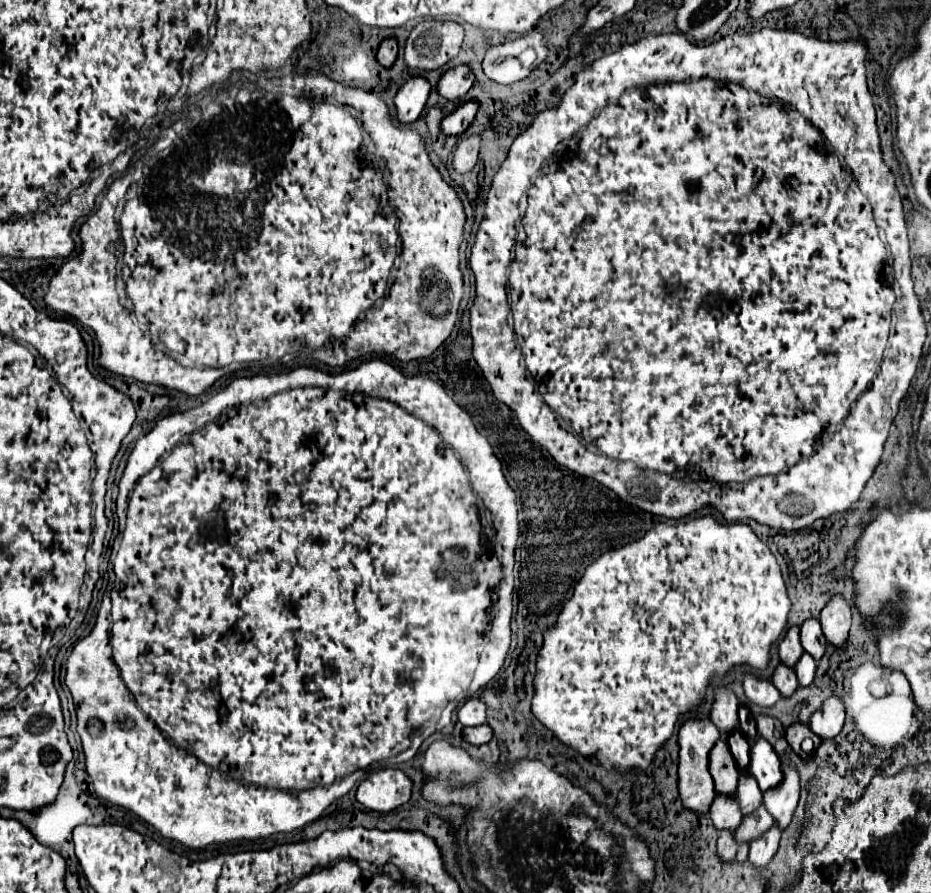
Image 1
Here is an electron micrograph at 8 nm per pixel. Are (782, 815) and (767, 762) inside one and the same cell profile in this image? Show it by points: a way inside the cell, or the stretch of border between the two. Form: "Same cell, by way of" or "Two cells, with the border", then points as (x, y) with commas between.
Two cells, with the border (763, 794), (766, 794), (768, 791), (775, 790), (779, 786), (781, 786), (783, 781), (783, 764)

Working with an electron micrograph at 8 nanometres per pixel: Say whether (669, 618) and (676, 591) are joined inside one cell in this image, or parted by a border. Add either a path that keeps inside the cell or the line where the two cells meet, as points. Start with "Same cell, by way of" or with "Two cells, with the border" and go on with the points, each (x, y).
Same cell, by way of (670, 604)

